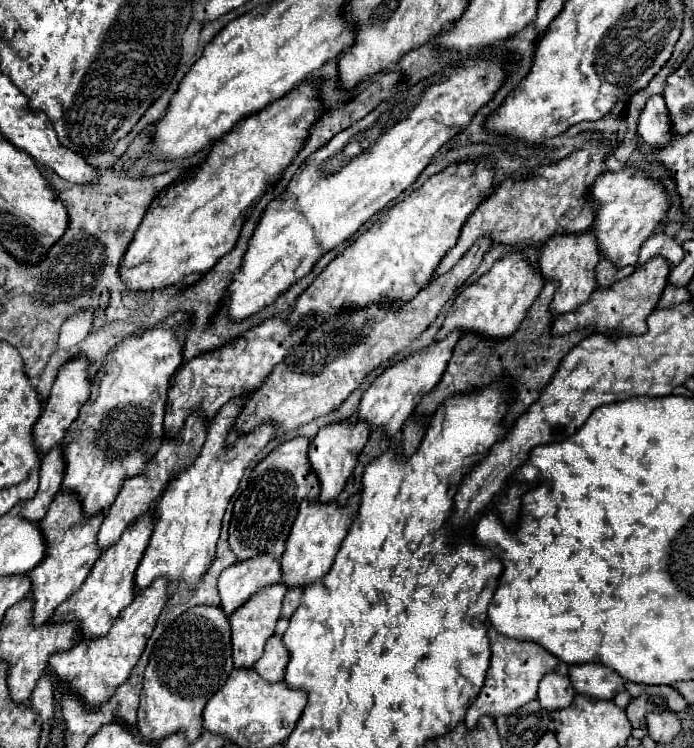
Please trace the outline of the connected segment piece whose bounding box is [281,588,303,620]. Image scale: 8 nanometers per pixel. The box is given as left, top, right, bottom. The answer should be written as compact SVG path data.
M301 588L287 590L285 600L283 600L283 612L281 612L281 616L283 616L283 618L287 618L287 620L289 620L289 618L293 616L293 612L295 612L295 610L297 610L297 606L299 606L301 594L303 594L303 590L301 590Z

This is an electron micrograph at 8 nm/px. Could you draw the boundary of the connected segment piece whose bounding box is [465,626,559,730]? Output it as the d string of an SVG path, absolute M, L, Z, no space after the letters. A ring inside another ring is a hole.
M487 626L487 636L491 642L491 666L487 670L485 684L483 684L479 696L475 698L471 708L467 710L467 716L465 716L467 730L473 730L481 716L491 716L491 718L511 716L517 708L535 700L537 698L537 686L539 686L541 678L547 672L555 670L555 666L559 662L553 654L549 654L539 644L519 642L519 640L507 638L507 636L499 634L493 626Z

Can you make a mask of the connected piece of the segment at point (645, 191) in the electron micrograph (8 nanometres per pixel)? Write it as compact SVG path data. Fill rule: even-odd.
M623 168L619 172L603 172L589 188L587 196L599 208L591 226L591 234L599 244L601 258L609 260L617 268L629 264L635 266L641 244L653 234L655 226L665 220L669 202L663 188L643 172L633 168Z

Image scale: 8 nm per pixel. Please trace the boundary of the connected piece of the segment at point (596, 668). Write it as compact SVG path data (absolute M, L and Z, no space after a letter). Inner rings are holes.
M597 662L571 666L569 680L577 694L585 694L601 700L613 700L613 696L623 690L621 676L617 676L617 672Z

